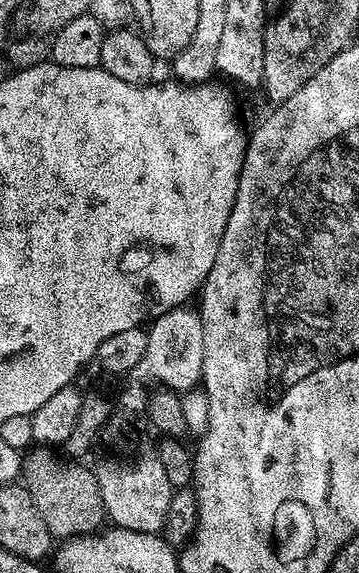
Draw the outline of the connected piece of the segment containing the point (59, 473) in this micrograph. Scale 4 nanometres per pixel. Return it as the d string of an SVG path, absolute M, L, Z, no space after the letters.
M38 446L28 456L26 454L23 457L20 475L23 485L31 494L39 516L53 539L67 540L73 536L89 535L97 531L107 517L100 496L99 479L94 472L92 474L80 465L83 463L74 462L74 465L69 466L53 452L55 451L49 447Z

